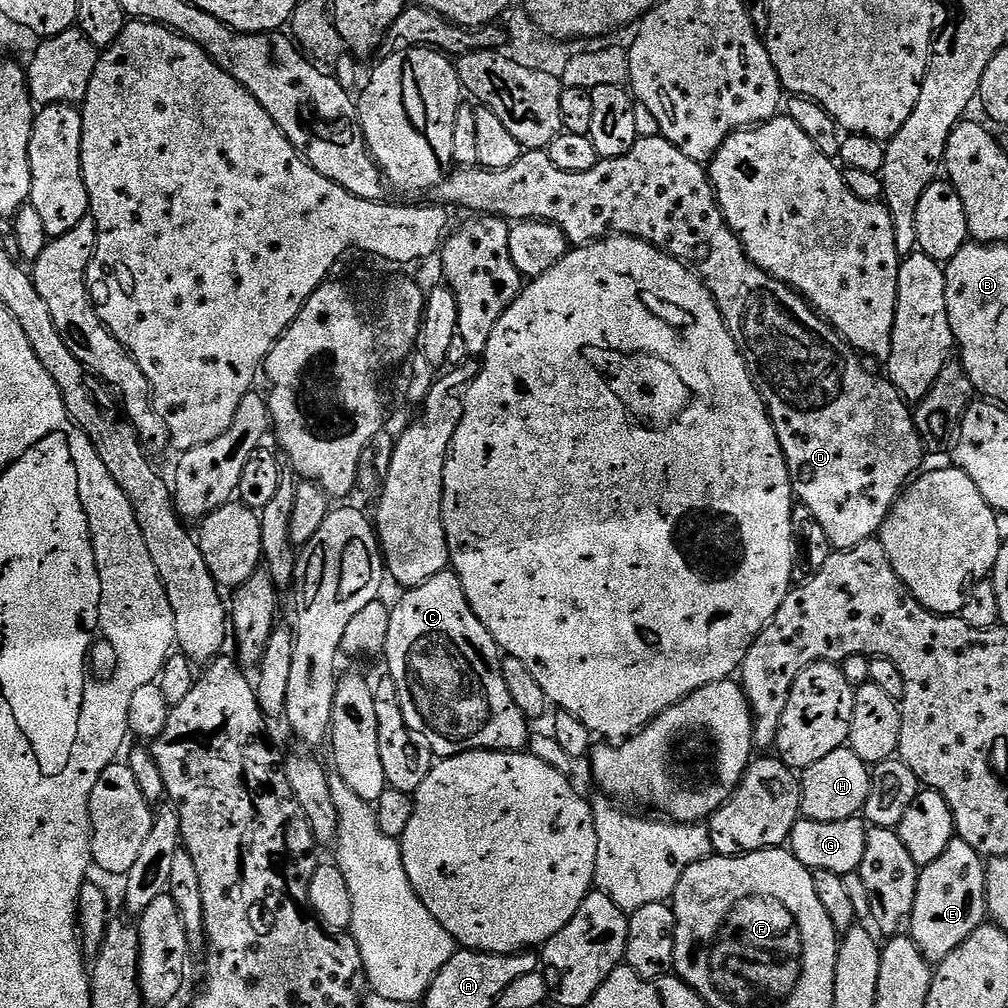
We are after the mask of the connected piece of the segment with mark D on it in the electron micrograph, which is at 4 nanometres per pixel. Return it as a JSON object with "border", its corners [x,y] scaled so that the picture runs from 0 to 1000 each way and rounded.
{"border":[[[648,133],[640,137],[632,138],[631,143],[621,153],[613,157],[604,159],[596,158],[595,162],[589,165],[589,169],[581,169],[581,173],[565,173],[562,169],[554,169],[550,161],[546,161],[543,150],[540,149],[520,149],[517,150],[514,161],[510,165],[502,165],[502,169],[486,169],[485,167],[458,167],[453,166],[451,170],[443,175],[437,182],[437,186],[432,188],[431,194],[434,194],[436,201],[440,204],[447,204],[449,207],[461,206],[464,212],[479,212],[482,214],[495,214],[497,218],[505,220],[515,220],[517,218],[541,218],[558,228],[562,232],[564,243],[578,244],[588,242],[591,238],[599,238],[604,232],[614,232],[617,234],[631,234],[634,238],[649,243],[650,246],[658,246],[665,254],[678,258],[680,262],[688,264],[688,269],[695,278],[698,279],[699,286],[708,296],[710,307],[716,312],[732,347],[738,352],[740,363],[746,372],[746,378],[750,380],[750,386],[754,389],[754,394],[758,396],[758,401],[762,405],[762,414],[766,417],[766,422],[770,428],[772,438],[778,447],[778,453],[782,459],[782,469],[786,475],[786,487],[789,495],[812,514],[812,519],[815,526],[819,526],[819,534],[823,534],[826,545],[836,546],[846,544],[855,538],[866,535],[872,529],[873,523],[877,521],[877,515],[881,513],[882,506],[889,501],[889,496],[897,487],[899,481],[914,467],[913,459],[919,453],[919,445],[913,437],[913,432],[909,426],[909,414],[902,398],[894,393],[885,378],[876,372],[868,373],[862,362],[858,360],[852,349],[841,342],[834,333],[821,322],[821,318],[798,297],[794,291],[788,289],[784,283],[777,282],[772,276],[768,276],[760,268],[756,268],[740,252],[736,240],[724,228],[720,216],[714,207],[714,201],[710,199],[710,190],[706,187],[704,171],[699,164],[688,161],[688,157],[681,157],[673,145],[666,143],[654,133]]]}

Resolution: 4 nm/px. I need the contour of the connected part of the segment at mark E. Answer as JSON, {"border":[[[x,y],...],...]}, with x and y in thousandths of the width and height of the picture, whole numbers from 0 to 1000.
{"border":[[[946,831],[935,851],[927,851],[927,855],[913,861],[903,928],[918,952],[932,954],[946,946],[946,942],[977,916],[980,908],[977,860],[977,850],[969,847],[966,839],[958,839],[958,835]]]}

